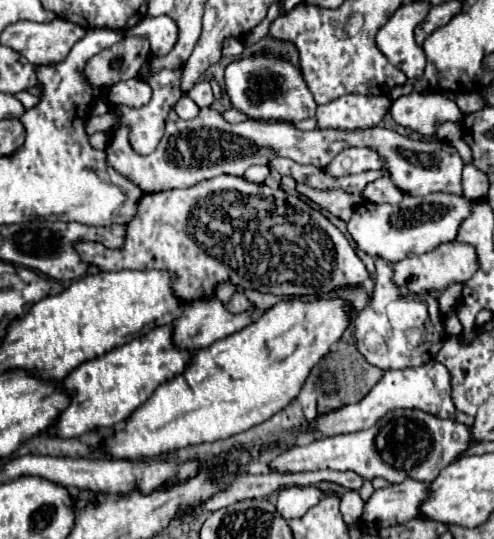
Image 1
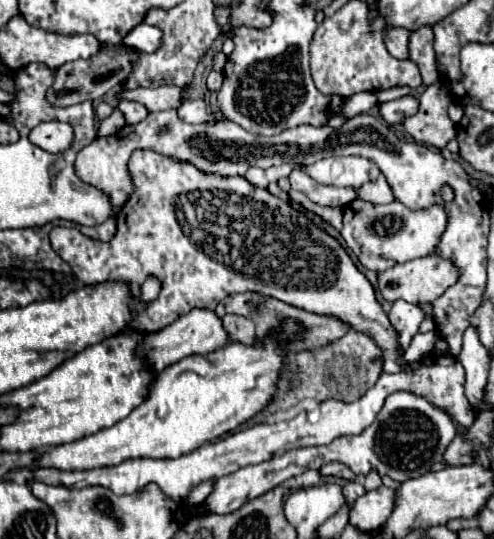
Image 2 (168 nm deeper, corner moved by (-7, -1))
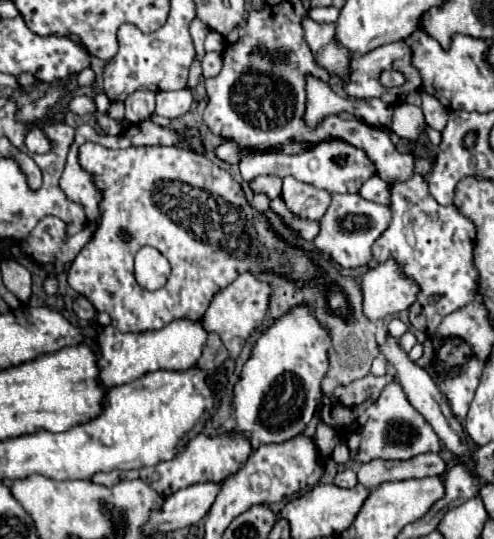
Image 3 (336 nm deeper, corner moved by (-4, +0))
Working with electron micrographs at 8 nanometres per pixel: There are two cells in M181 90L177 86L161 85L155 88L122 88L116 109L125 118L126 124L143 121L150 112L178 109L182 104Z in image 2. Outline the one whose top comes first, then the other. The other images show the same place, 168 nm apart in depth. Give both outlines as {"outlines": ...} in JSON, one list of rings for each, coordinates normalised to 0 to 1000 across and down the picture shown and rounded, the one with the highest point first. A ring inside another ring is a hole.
{"outlines":[[[[326,158],[314,163],[247,163],[241,169],[241,187],[247,184],[273,187],[296,197],[302,208],[360,202],[368,193],[366,167],[358,160]]],[[[247,184],[239,193],[235,202],[241,202],[241,208],[249,213],[259,232],[289,224],[300,210],[304,210],[302,204],[296,202],[296,197],[285,195],[281,189]]]]}

